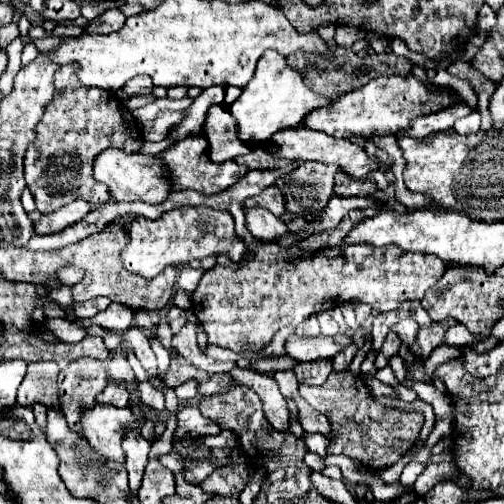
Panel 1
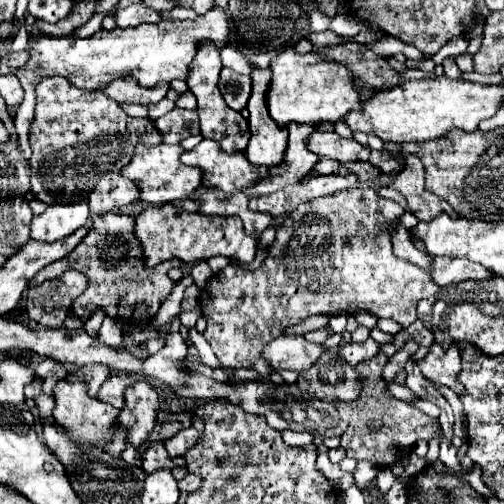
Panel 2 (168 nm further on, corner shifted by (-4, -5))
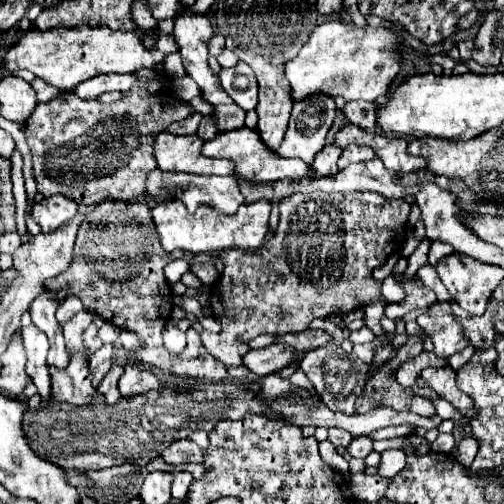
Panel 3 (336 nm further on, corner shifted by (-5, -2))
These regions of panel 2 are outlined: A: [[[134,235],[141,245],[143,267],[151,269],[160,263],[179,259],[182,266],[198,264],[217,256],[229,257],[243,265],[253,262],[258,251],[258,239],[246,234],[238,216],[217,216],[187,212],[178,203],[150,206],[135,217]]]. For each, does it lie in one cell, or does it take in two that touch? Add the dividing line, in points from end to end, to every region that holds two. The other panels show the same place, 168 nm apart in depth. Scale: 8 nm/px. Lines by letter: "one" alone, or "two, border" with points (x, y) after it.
A: one

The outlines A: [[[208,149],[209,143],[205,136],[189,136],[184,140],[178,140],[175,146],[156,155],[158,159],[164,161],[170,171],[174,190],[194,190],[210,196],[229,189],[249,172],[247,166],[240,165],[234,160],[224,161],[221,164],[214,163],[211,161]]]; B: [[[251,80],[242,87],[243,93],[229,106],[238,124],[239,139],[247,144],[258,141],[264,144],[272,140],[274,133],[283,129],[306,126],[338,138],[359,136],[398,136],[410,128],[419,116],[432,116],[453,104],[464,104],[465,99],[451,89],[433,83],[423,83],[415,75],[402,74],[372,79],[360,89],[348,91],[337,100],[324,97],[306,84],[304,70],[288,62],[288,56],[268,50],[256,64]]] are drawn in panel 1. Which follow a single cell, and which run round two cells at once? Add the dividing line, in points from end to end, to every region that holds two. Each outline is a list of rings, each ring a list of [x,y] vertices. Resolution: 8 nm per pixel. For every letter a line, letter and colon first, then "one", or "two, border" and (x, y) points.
A: one
B: two, border (332, 101), (312, 111), (303, 121), (304, 125)

